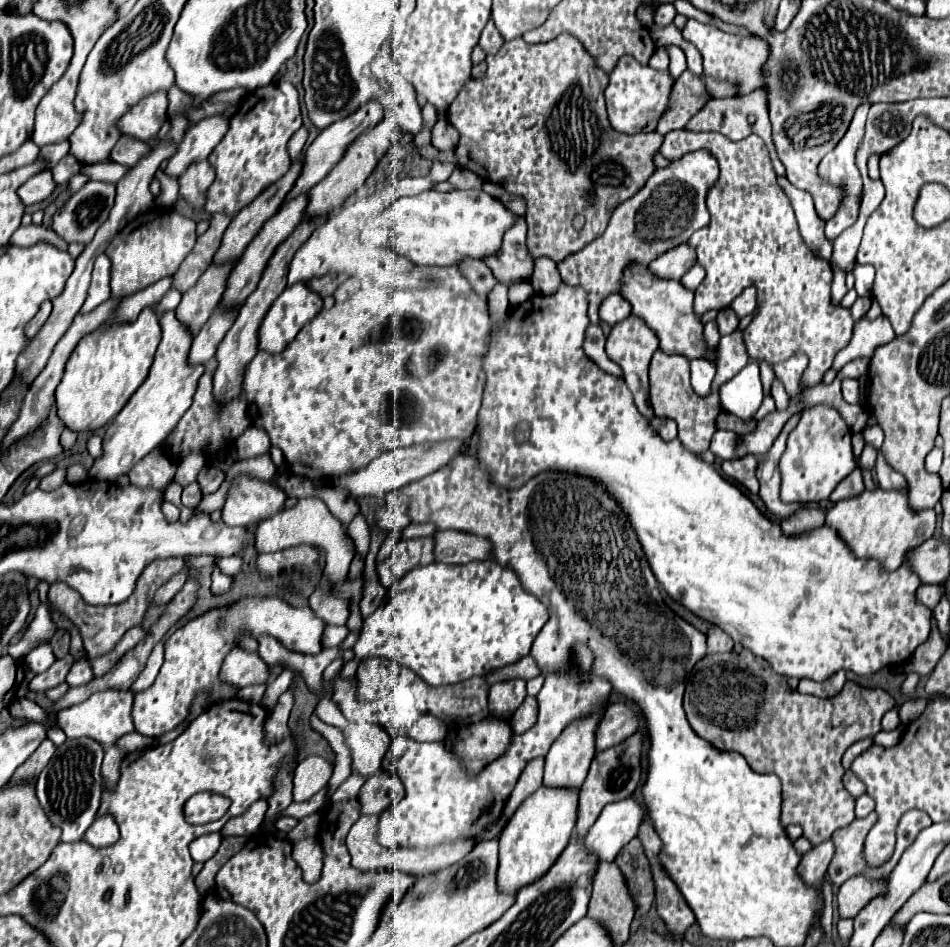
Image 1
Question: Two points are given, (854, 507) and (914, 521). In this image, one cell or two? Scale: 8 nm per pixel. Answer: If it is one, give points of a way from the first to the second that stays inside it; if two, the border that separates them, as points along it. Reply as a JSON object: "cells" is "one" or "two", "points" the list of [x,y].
{"cells":"one","points":[[898,512],[907,518]]}

